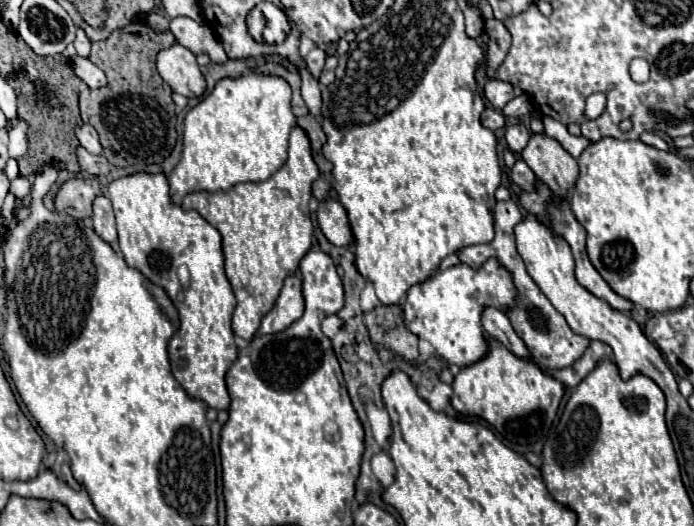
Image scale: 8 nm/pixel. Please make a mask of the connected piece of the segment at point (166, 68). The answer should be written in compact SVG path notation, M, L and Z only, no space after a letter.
M173 44L159 52L157 70L171 90L185 98L199 98L207 90L205 78L195 62L195 54L181 44Z

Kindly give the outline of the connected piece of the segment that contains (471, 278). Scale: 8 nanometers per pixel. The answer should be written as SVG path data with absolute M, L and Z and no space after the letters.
M489 260L489 272L475 272L467 264L437 272L427 282L413 286L403 302L405 326L435 348L435 356L459 368L471 366L489 352L489 342L481 326L481 314L487 306L501 312L515 308L517 288L507 268L499 260Z

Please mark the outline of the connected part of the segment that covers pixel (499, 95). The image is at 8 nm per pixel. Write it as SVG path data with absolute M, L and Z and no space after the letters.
M489 80L489 82L485 84L485 90L483 90L483 92L485 92L487 102L489 102L493 108L497 108L497 110L501 110L509 100L515 98L513 86L507 84L507 82L503 82L503 80Z

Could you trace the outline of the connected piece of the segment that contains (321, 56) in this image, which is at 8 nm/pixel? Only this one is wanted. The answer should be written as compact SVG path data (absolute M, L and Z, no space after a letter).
M313 48L309 54L307 54L307 58L305 58L305 62L307 62L307 66L309 66L309 72L315 76L315 78L319 78L319 74L321 74L321 70L323 70L323 64L325 64L325 52L321 50L321 48Z

